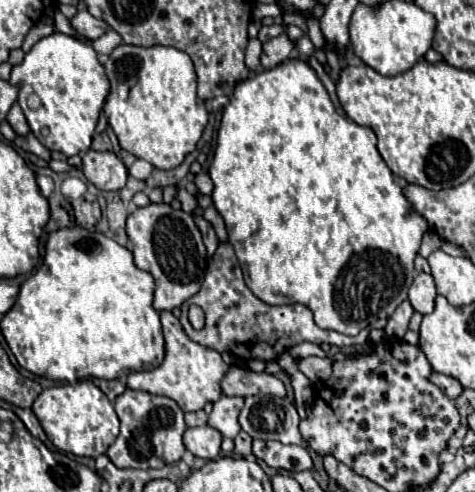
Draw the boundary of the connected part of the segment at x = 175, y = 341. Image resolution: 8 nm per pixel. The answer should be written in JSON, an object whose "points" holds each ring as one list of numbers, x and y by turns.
{"points":[[171,312,161,314,161,326,163,326,163,338,165,338,165,358,163,358,163,362,153,370,143,370,143,372,129,374,127,376,127,388,171,398,179,404,179,408,183,412,201,410,207,402,219,400,219,396,221,396,219,382,229,368,223,362,221,354,213,348,201,346,201,344,193,342,191,338,187,338,179,320]]}

